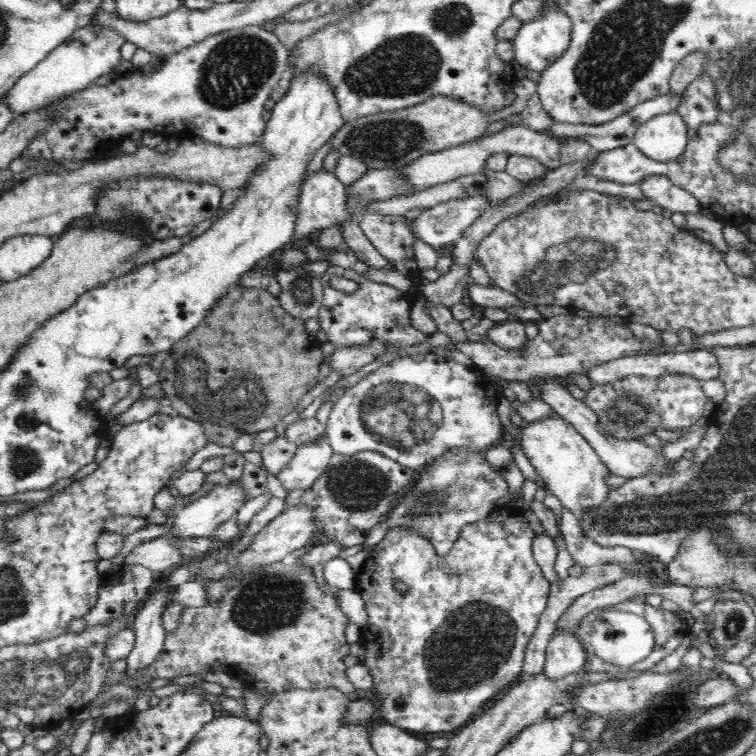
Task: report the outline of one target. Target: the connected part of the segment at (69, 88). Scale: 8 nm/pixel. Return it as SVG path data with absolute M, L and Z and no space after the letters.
M94 23L79 28L62 46L42 61L34 70L26 72L6 94L10 107L17 116L26 111L40 110L42 105L56 100L58 97L70 95L71 92L81 91L90 86L97 78L113 73L112 67L120 63L120 47L125 40L113 30L105 26L98 27Z

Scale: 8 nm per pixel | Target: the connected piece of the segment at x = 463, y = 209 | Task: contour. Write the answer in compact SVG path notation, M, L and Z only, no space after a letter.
M476 193L472 196L463 196L453 198L446 202L435 204L434 206L423 208L416 218L408 218L404 216L403 222L414 235L415 240L420 240L434 249L440 249L447 245L455 244L464 231L476 222L476 219L488 208L487 196L484 193Z

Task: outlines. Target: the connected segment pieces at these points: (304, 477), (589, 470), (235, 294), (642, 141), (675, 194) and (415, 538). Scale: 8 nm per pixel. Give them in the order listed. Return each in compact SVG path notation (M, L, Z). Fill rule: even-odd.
M325 428L319 437L297 445L290 464L276 477L289 491L294 488L308 488L330 464L334 453Z
M555 411L539 419L523 424L520 428L519 446L522 454L531 462L531 465L546 481L546 490L553 498L558 499L562 505L570 509L574 515L582 515L586 511L597 507L608 496L606 478L611 473L601 461L591 444L574 428L571 422L563 419Z
M230 291L212 306L209 313L190 335L184 336L169 350L169 357L158 372L159 381L174 414L199 424L208 441L222 446L233 446L242 434L274 429L294 410L301 397L313 388L316 380L312 376L312 366L316 364L316 356L310 356L308 352L312 352L319 343L309 336L300 319L288 317L278 299L265 291ZM268 364L294 368L294 372L306 376L306 382L264 384L264 370L268 370Z
M674 111L654 116L642 124L632 142L644 156L658 162L670 162L684 152L688 130L685 122Z
M662 175L645 176L639 185L643 193L652 200L652 205L660 211L701 212L702 206L687 190L671 183L668 177Z
M498 504L493 512L486 515L485 519L477 520L476 523L466 523L446 558L436 556L434 544L431 543L430 538L421 537L420 531L414 531L406 525L390 526L383 540L368 554L368 558L355 573L353 586L353 590L360 594L367 614L366 624L361 626L361 639L358 642L364 647L359 664L366 666L372 676L373 686L367 695L375 700L378 717L384 717L390 724L415 736L456 732L463 723L467 723L491 700L499 696L510 683L515 683L520 679L522 668L524 668L525 650L530 635L533 634L538 619L545 609L551 583L533 558L531 548L534 536L536 534L528 525L520 505L501 506ZM396 584L405 584L407 589L402 592Z

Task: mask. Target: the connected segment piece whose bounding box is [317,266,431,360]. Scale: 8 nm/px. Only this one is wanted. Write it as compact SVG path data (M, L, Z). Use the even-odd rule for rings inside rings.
M330 266L319 278L323 287L323 304L319 312L318 325L326 335L326 342L340 348L364 348L364 346L380 343L385 346L383 353L375 359L382 360L386 354L396 354L400 350L420 346L430 340L430 334L416 330L411 324L410 311L414 293L400 293L388 285L379 284L363 278L353 269ZM333 276L344 277L354 281L358 290L354 294L341 294L330 288L329 279Z

